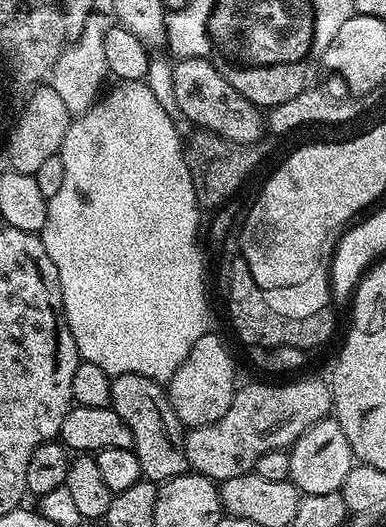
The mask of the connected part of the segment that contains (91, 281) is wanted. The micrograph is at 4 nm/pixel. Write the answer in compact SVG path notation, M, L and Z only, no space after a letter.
M142 80L116 83L116 88L112 92L104 91L88 112L72 119L57 153L61 162L65 162L65 182L61 190L57 190L57 194L53 194L53 198L47 201L48 216L41 231L41 239L49 258L53 258L53 266L57 266L59 285L63 291L63 313L67 315L67 325L80 357L93 362L93 366L101 366L101 370L105 370L112 378L121 374L141 374L145 378L166 382L173 378L173 374L177 374L177 366L185 362L189 350L193 350L193 342L197 342L197 338L209 330L207 284L203 281L203 256L199 253L201 209L193 190L193 178L189 174L185 144L182 139L179 141L179 132L166 106L159 101L158 94L149 85Z

